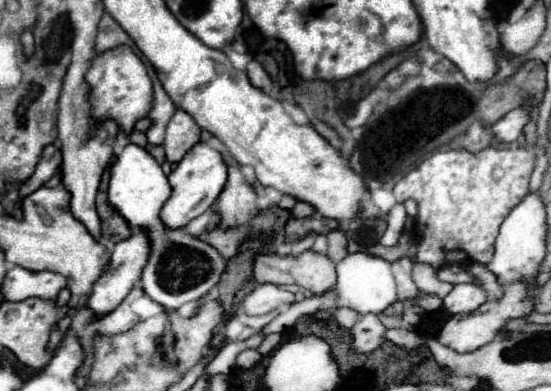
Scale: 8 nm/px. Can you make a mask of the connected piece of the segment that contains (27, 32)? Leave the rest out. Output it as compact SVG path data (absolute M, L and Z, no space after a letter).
M24 29L20 35L20 41L22 41L24 55L32 57L34 55L34 33L32 33L32 29Z

